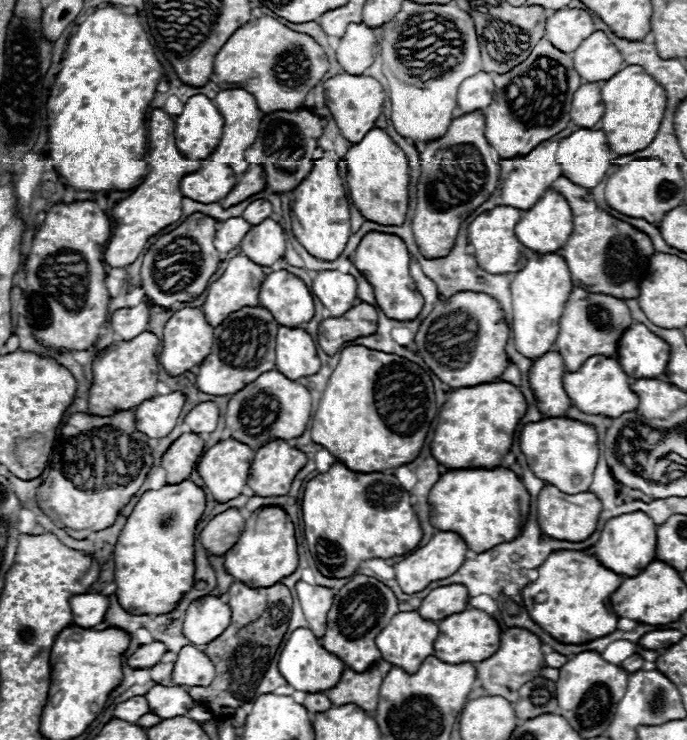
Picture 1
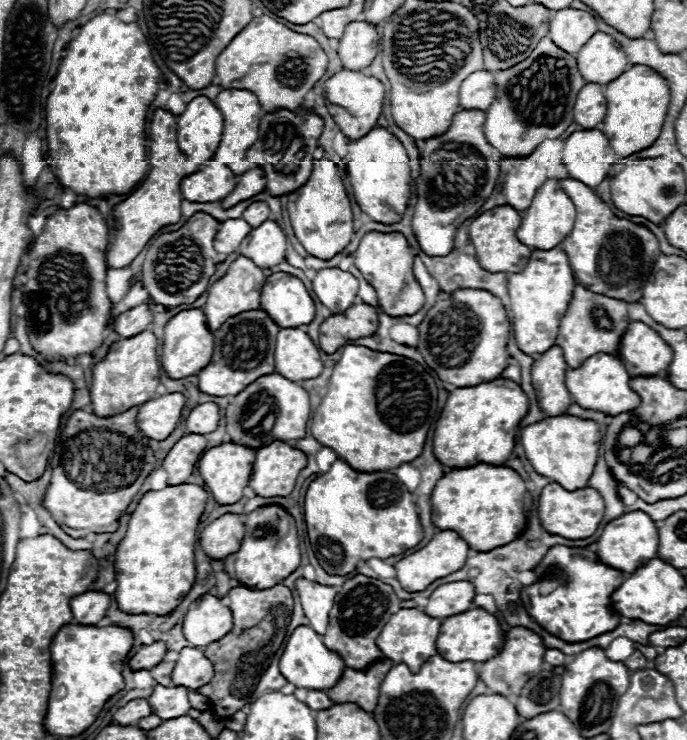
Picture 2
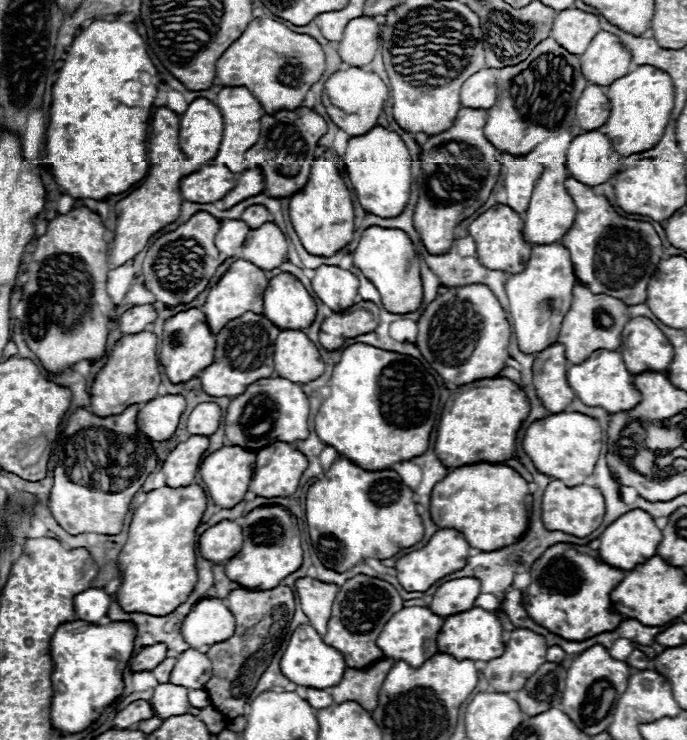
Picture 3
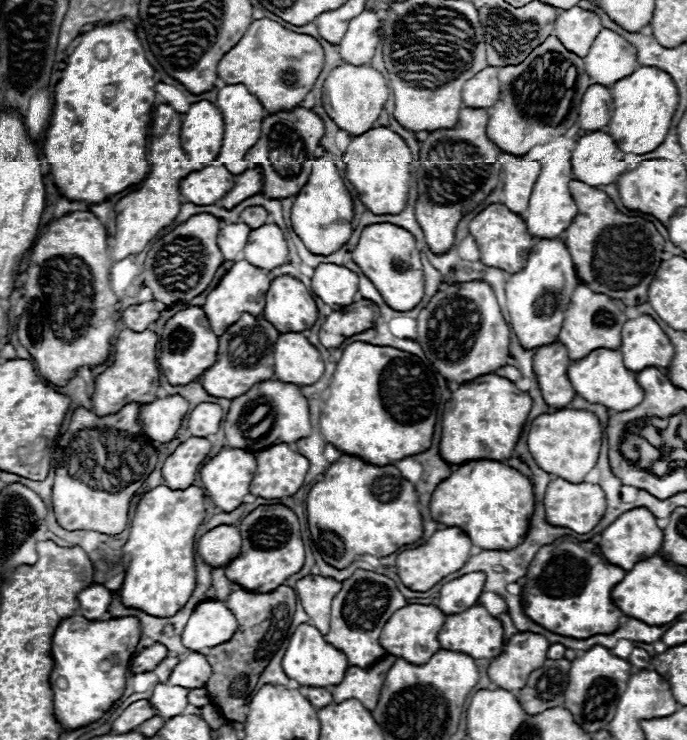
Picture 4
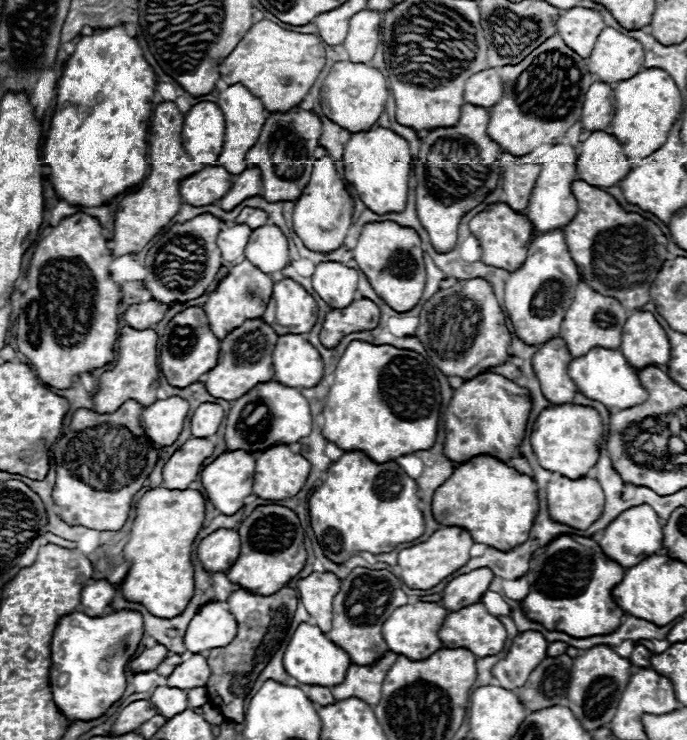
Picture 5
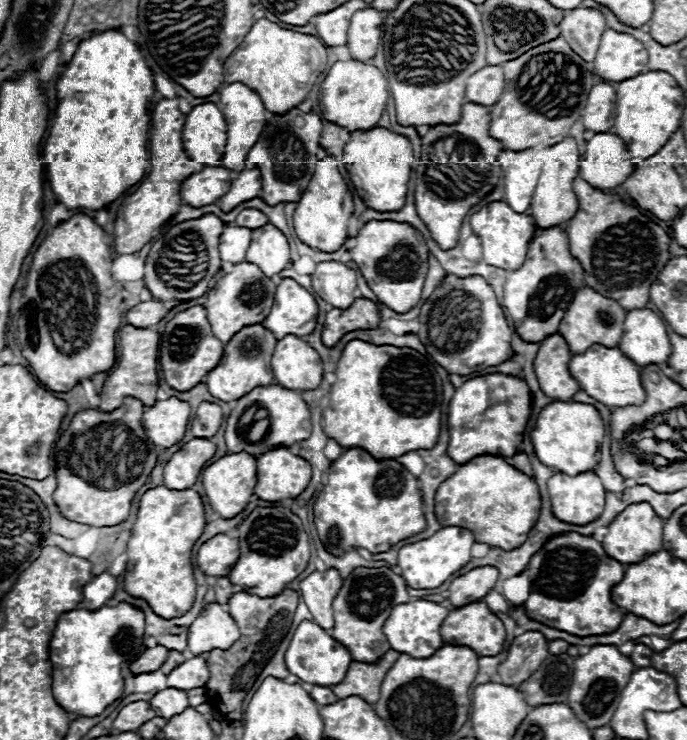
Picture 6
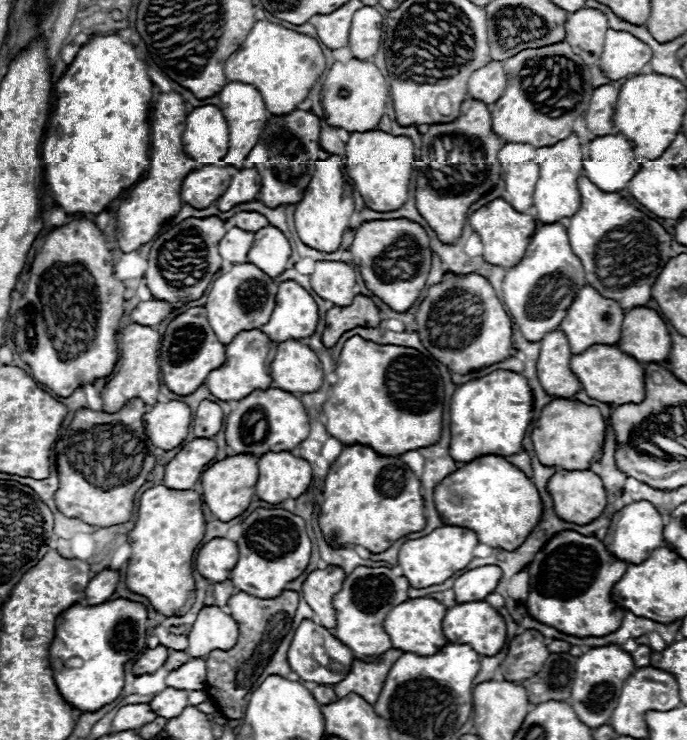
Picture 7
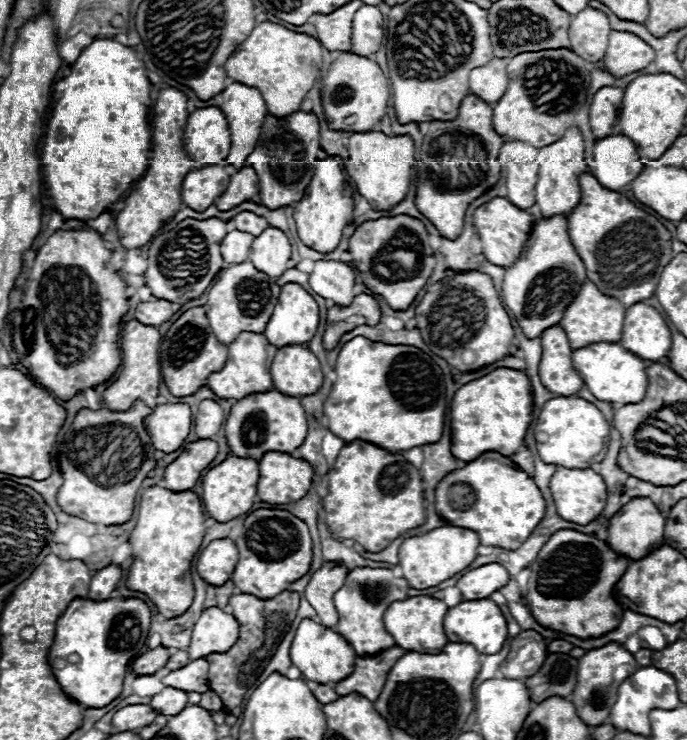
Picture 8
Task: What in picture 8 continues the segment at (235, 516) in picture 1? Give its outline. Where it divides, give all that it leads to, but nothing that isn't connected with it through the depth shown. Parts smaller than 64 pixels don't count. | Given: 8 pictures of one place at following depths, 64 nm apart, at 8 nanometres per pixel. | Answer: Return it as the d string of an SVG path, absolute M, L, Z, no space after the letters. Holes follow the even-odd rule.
M212 540L196 560L196 572L212 586L222 586L230 580L238 562L238 550L232 540Z

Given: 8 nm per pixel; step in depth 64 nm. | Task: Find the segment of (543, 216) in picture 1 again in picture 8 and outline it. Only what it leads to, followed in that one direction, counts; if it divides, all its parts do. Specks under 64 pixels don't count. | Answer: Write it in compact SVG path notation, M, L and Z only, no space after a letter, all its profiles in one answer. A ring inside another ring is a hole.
M570 126L558 142L540 148L536 162L540 168L536 182L536 204L540 206L542 214L550 216L550 214L566 214L574 210L574 206L580 202L578 176L588 170L584 162L584 138L578 126Z

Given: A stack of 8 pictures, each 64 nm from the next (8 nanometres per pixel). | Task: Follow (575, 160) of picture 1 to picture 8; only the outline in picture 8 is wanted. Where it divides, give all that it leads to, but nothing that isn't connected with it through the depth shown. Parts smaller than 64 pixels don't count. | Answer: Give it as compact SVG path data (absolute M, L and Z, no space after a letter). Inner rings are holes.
M606 136L594 146L594 170L602 186L618 192L644 170L644 162L636 152L636 144L626 136Z

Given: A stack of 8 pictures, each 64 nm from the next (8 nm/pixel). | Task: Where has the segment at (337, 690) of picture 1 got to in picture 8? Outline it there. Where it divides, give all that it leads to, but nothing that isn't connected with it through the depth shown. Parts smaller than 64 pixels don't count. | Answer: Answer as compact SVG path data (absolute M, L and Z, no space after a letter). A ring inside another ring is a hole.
M392 646L378 654L356 656L354 672L348 678L336 682L334 690L338 690L340 696L358 692L358 694L370 698L370 702L374 702L386 684L386 676L390 672L390 668L394 666L394 662L398 658L402 658L402 654L406 654L404 648Z

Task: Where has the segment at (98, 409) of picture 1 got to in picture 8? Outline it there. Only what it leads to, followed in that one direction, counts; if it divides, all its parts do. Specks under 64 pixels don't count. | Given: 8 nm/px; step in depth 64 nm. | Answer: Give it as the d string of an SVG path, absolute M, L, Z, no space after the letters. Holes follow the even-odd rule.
M138 320L126 322L122 330L122 366L118 378L112 382L108 390L104 390L104 404L108 410L126 410L130 408L136 400L142 400L146 406L154 408L156 406L156 396L158 396L158 386L160 386L160 360L158 360L158 350L160 350L162 336L158 328L140 324Z

